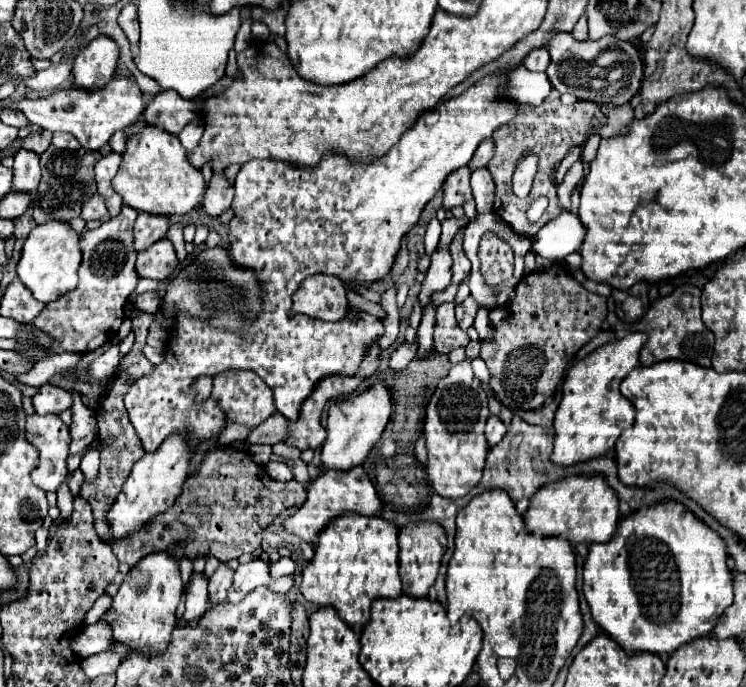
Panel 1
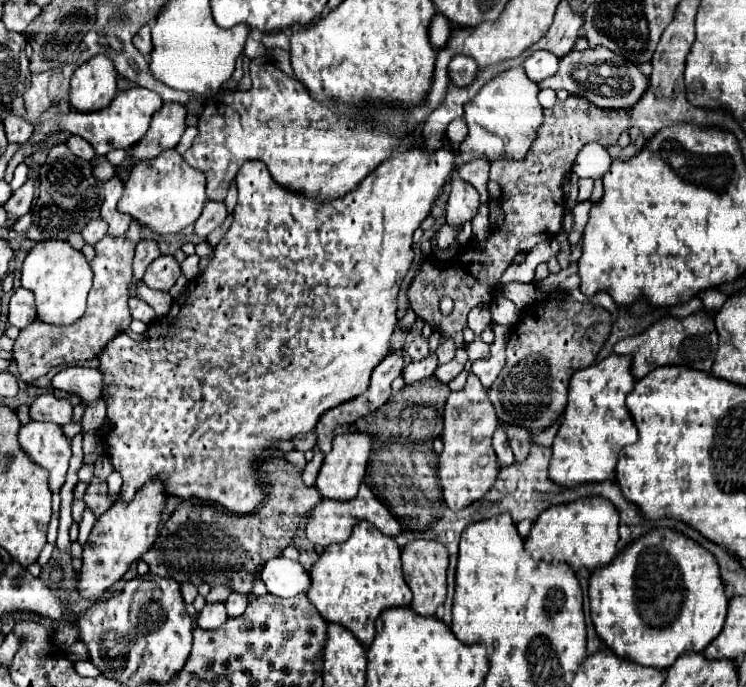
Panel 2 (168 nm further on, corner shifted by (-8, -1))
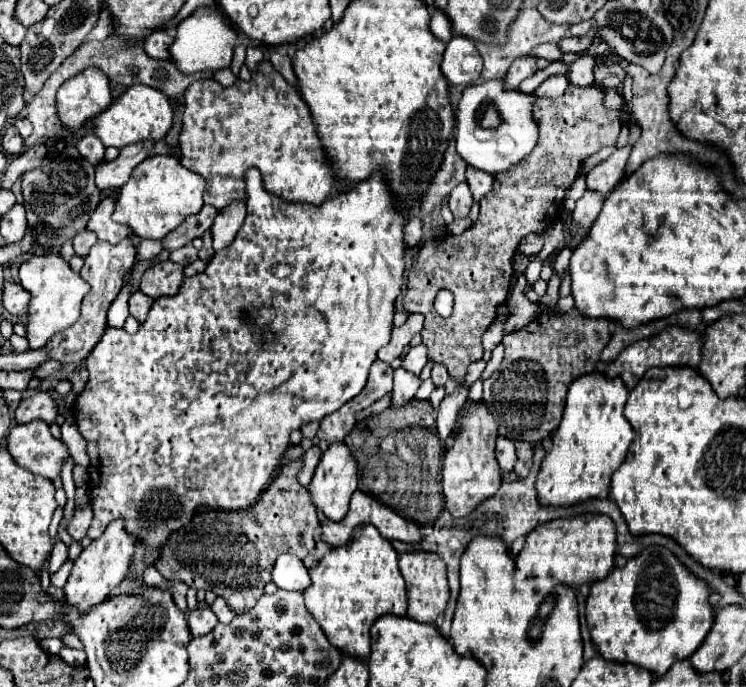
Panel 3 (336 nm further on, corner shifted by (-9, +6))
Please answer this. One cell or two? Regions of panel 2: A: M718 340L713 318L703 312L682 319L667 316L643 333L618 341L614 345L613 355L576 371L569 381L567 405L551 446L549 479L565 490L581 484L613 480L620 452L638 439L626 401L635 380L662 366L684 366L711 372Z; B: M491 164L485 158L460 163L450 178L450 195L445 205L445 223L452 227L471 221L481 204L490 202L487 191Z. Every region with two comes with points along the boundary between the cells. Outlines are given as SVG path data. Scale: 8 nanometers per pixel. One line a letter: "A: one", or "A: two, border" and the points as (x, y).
A: two, border (613, 354), (617, 353), (628, 358), (631, 375), (634, 380)
B: two, border (457, 173), (475, 188), (481, 203)

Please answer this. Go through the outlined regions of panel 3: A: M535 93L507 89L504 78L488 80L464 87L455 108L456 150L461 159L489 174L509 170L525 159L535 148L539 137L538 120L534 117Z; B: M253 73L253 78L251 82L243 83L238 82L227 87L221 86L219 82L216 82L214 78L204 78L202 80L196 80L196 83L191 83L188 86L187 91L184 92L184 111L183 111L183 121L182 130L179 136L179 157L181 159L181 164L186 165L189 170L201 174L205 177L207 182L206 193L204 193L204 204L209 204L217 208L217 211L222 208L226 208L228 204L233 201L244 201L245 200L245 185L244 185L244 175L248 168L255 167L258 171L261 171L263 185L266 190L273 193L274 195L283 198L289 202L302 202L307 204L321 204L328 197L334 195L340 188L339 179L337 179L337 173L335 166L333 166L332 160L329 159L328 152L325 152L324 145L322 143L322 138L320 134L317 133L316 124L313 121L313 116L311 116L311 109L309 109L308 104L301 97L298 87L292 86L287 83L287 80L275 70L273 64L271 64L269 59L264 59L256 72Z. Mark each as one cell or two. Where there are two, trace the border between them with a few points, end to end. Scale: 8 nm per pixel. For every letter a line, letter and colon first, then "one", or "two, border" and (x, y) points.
A: one
B: one

